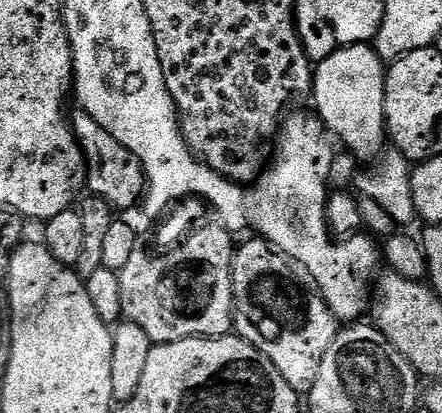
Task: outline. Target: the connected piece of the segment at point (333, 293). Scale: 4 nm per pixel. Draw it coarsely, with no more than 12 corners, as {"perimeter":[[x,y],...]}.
{"perimeter":[[281,122],[249,224],[354,323],[379,272],[369,236],[332,236],[328,130]]}

